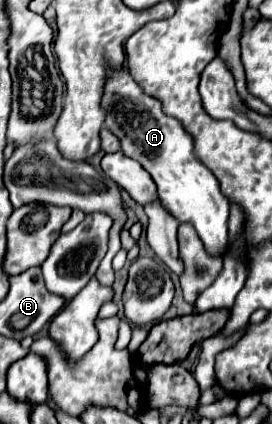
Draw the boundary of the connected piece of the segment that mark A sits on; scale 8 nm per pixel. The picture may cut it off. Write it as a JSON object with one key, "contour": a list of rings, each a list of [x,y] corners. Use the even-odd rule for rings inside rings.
{"contour":[[[125,67],[109,75],[103,107],[107,111],[105,127],[119,137],[121,151],[131,159],[137,159],[143,169],[151,173],[153,181],[157,183],[157,193],[163,207],[179,221],[179,225],[193,225],[209,255],[223,257],[229,247],[229,201],[223,197],[215,175],[195,157],[193,137],[175,117],[169,117],[161,111],[161,103],[157,99],[143,93]]]}

